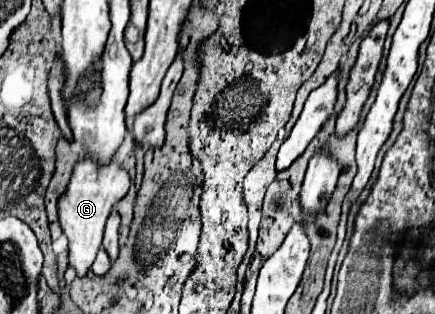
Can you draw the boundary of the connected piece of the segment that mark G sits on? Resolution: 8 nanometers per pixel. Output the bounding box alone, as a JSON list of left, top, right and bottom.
[57,157,129,277]

